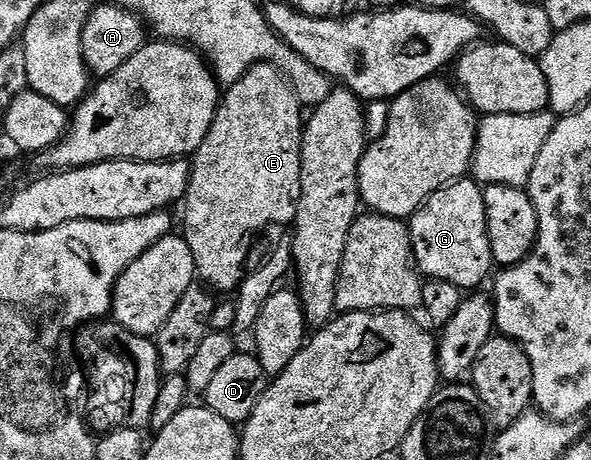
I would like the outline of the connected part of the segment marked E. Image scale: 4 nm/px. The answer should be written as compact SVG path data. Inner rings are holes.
M254 64L237 83L222 93L213 126L209 126L205 142L201 142L190 161L191 177L187 183L187 193L181 201L183 241L189 250L193 250L198 279L216 293L231 294L238 289L248 267L251 243L258 232L265 231L270 224L290 225L294 221L295 207L301 198L304 127L305 112L295 89L291 87L291 81L285 79L283 73L272 64Z

